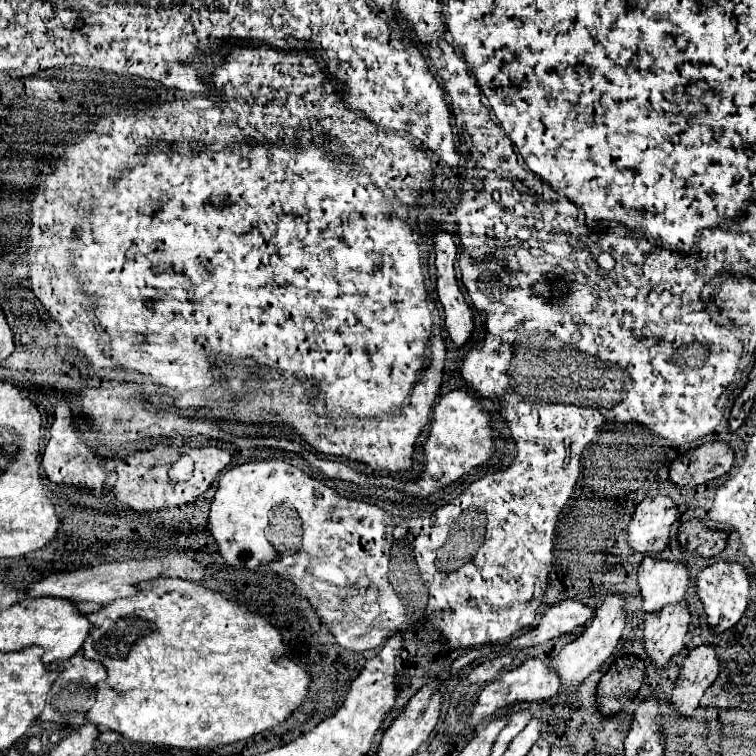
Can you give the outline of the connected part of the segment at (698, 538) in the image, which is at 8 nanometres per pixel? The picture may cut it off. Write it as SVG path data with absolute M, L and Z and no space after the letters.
M699 518L687 520L679 528L679 542L687 552L699 552L703 558L717 556L727 546L729 532L705 526Z

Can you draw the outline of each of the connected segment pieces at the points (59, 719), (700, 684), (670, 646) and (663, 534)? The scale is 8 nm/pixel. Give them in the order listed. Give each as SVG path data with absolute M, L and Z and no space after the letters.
M77 652L69 660L65 660L61 666L63 666L63 672L59 674L59 678L55 680L55 684L49 692L49 702L47 702L47 706L41 714L41 720L51 720L51 722L57 722L57 724L73 724L73 726L83 724L85 714L91 710L91 706L95 702L97 684L107 678L107 670L101 662L89 660L81 652Z
M701 644L693 648L681 668L681 676L677 680L675 690L667 700L671 700L679 716L691 716L697 708L705 690L717 680L719 676L719 658L715 644Z
M687 602L667 604L657 614L645 616L643 644L655 666L667 668L669 660L683 648L689 622L691 614Z
M667 496L645 498L629 522L629 544L641 554L659 554L669 546L671 524L677 518L677 504Z

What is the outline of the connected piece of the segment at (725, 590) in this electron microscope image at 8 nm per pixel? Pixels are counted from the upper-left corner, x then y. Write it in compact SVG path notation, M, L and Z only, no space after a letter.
M715 562L705 570L701 570L697 576L697 594L705 606L707 622L717 630L717 634L733 628L741 620L749 604L749 592L751 592L751 574L741 562Z

